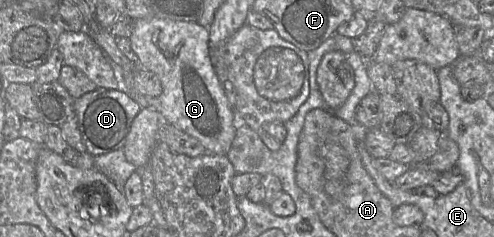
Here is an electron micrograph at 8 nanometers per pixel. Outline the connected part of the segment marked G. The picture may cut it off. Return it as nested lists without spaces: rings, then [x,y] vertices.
[[[163,18],[137,19],[133,21],[129,39],[133,51],[138,56],[139,66],[155,73],[161,81],[163,91],[157,98],[157,111],[163,122],[198,139],[208,153],[227,155],[236,134],[238,117],[228,101],[225,88],[211,59],[209,29],[192,21]]]

